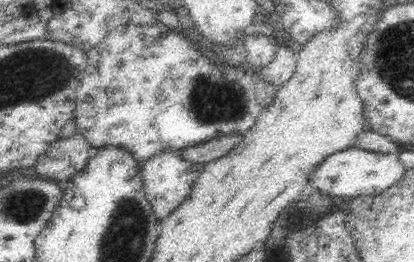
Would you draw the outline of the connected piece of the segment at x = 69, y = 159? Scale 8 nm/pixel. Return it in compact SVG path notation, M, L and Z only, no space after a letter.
M73 134L71 138L54 141L33 166L33 172L35 176L65 184L87 166L92 154L93 148L83 134Z

